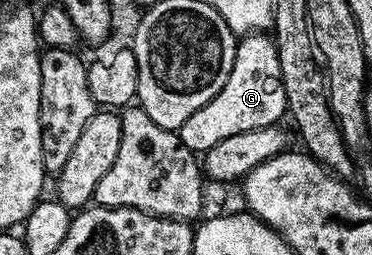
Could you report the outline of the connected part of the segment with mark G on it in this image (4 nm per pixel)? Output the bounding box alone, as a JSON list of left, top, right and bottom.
[178,33,287,153]

